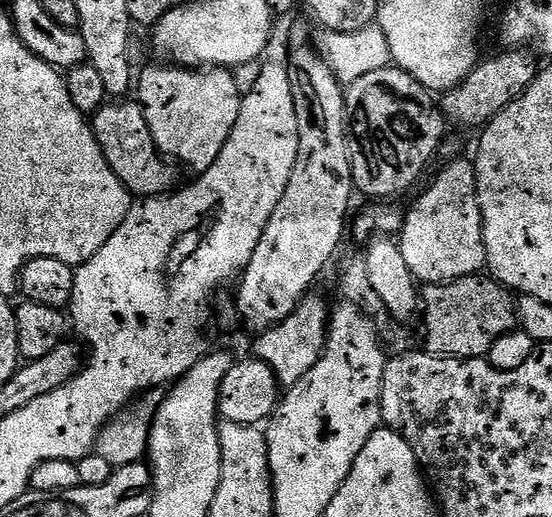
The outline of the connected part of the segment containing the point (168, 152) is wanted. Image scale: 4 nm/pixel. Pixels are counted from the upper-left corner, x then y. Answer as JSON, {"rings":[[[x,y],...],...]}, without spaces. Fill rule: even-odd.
{"rings":[[[175,64],[148,66],[138,74],[138,101],[146,112],[146,124],[154,136],[154,144],[165,158],[181,167],[189,166],[195,172],[208,170],[222,152],[230,132],[238,124],[242,96],[238,92],[235,73],[228,68],[189,68]]]}

